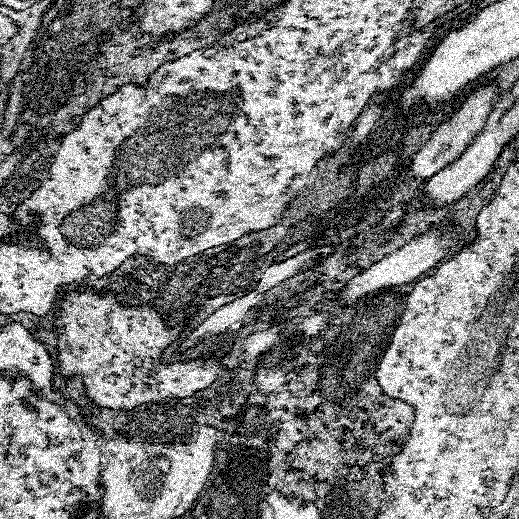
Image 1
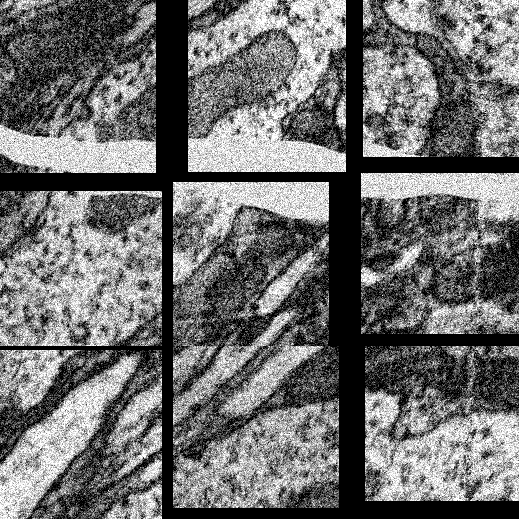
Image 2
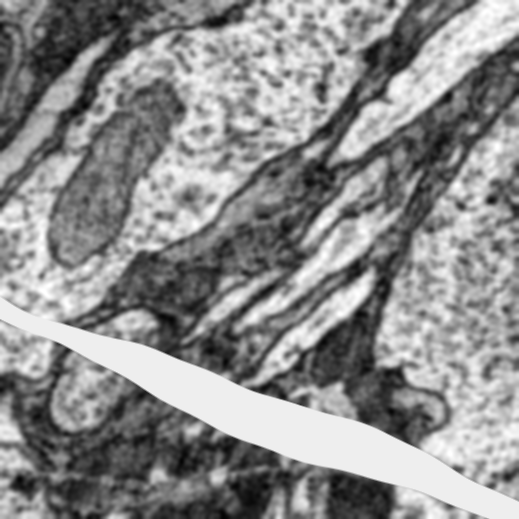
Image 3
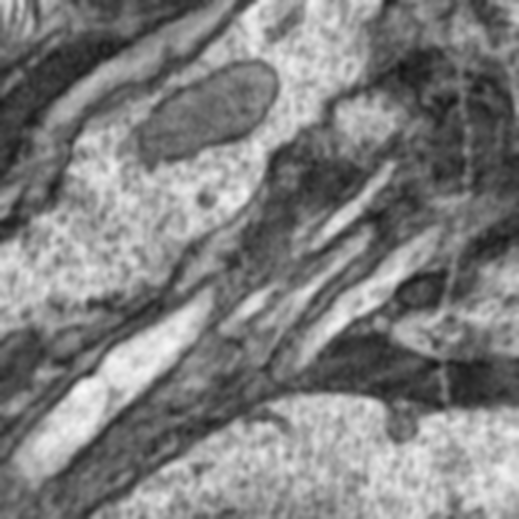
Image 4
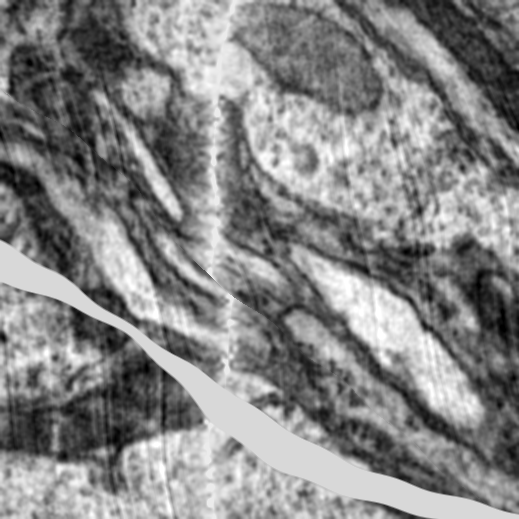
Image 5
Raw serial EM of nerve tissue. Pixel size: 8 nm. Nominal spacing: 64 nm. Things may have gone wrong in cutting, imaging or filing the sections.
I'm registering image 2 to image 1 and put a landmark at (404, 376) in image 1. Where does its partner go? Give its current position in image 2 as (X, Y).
(371, 421)

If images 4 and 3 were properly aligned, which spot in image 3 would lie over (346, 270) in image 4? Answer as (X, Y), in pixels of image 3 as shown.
(261, 334)

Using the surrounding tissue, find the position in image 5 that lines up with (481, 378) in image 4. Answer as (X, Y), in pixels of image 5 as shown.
(18, 427)

